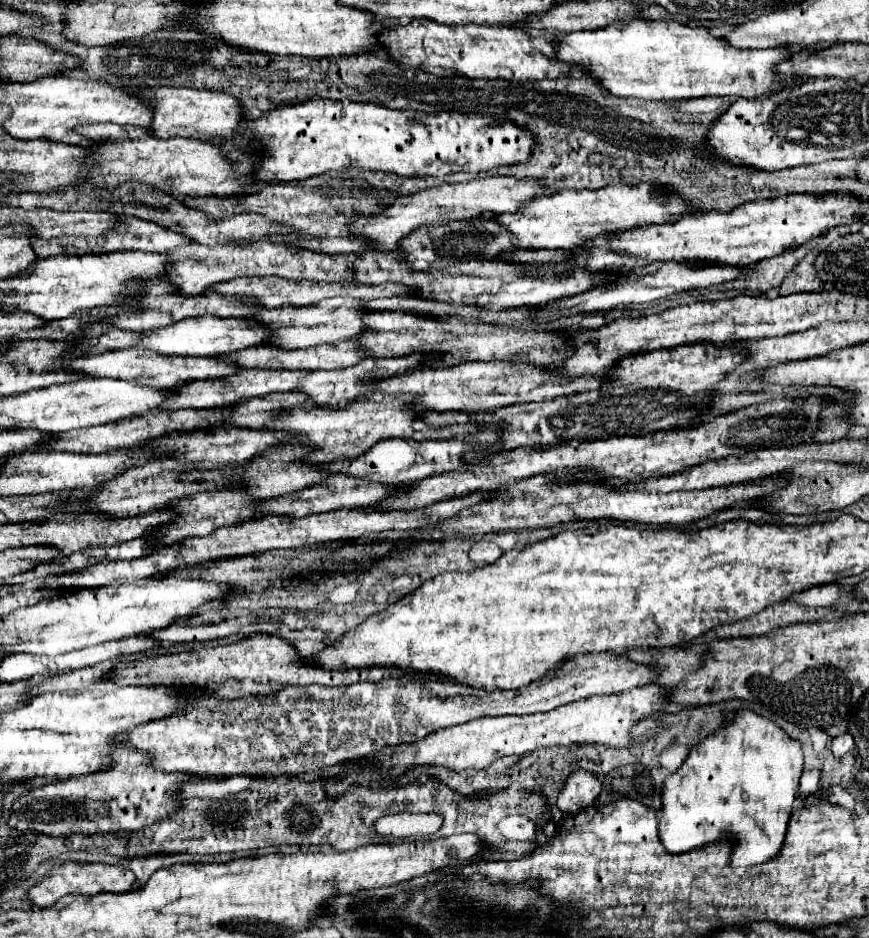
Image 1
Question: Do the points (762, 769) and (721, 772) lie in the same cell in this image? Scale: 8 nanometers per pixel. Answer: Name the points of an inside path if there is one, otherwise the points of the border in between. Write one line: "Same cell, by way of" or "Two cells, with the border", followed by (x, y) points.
Same cell, by way of (743, 775)

